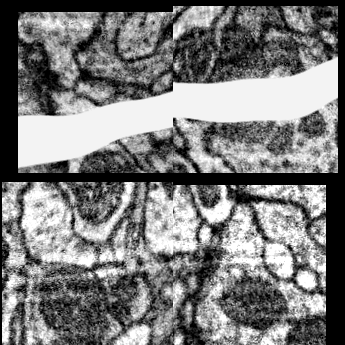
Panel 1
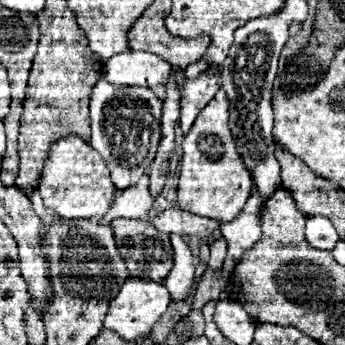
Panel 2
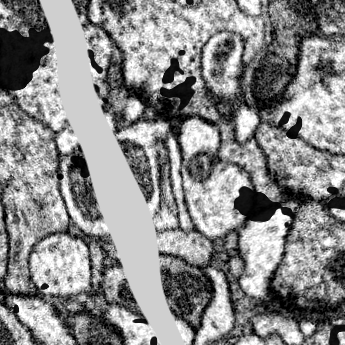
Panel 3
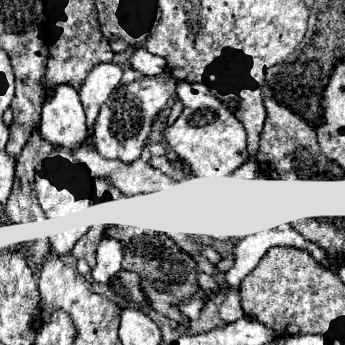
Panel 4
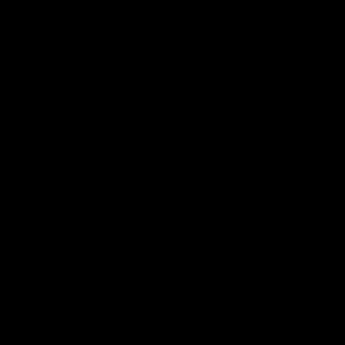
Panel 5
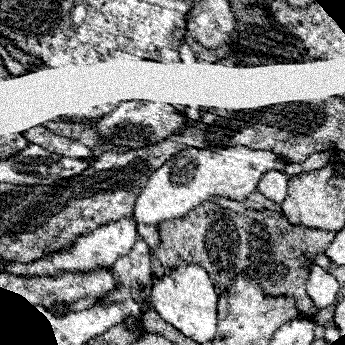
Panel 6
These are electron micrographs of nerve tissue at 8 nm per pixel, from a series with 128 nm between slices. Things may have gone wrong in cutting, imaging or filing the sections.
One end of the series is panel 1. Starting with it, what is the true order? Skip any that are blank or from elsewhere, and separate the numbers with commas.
1, 2, 3, 4, 6

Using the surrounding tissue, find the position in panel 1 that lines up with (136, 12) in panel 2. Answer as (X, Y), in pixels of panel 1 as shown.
(94, 39)

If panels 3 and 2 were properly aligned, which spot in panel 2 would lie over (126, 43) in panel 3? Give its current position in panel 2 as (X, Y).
(173, 5)

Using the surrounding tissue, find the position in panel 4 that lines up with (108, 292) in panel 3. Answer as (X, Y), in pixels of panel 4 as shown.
(108, 244)

